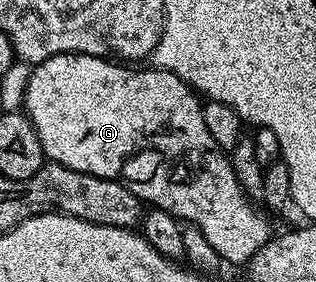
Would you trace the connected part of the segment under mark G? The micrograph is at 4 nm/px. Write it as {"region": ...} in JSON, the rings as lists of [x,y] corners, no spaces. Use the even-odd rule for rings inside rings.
{"region":[[[70,52],[69,54],[57,54],[53,58],[45,58],[45,62],[34,65],[30,69],[31,77],[27,80],[27,89],[23,92],[23,104],[25,114],[33,122],[33,126],[37,130],[37,138],[41,138],[41,146],[43,147],[44,157],[50,163],[60,164],[69,170],[77,170],[78,172],[87,172],[91,176],[100,176],[106,180],[117,180],[120,184],[124,184],[129,190],[133,190],[133,194],[144,205],[160,208],[169,214],[173,214],[176,220],[186,222],[193,225],[197,230],[201,230],[205,239],[213,250],[217,252],[220,259],[228,265],[239,264],[246,265],[253,254],[257,254],[257,250],[261,246],[265,246],[271,240],[273,229],[267,221],[268,213],[266,211],[258,212],[256,201],[247,196],[245,190],[237,182],[237,177],[233,172],[233,166],[229,159],[228,153],[217,146],[217,142],[213,142],[213,134],[209,134],[208,128],[205,127],[205,118],[203,117],[203,104],[191,85],[186,84],[181,77],[172,72],[167,72],[163,68],[154,66],[128,66],[123,62],[116,62],[111,58],[102,56],[90,56],[89,54],[77,54]]]}

